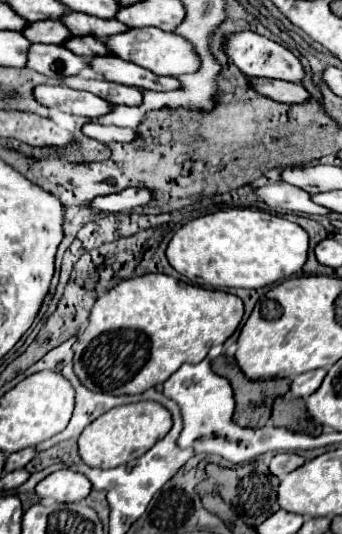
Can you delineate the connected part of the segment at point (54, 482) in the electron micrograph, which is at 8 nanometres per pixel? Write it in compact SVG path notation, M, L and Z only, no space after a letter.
M61 469L61 471L47 475L35 487L35 491L41 499L51 497L51 499L61 501L61 503L71 503L71 501L85 499L89 495L91 481L83 473L77 473L71 469Z

